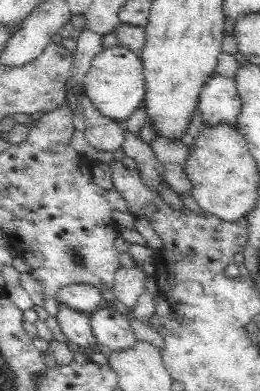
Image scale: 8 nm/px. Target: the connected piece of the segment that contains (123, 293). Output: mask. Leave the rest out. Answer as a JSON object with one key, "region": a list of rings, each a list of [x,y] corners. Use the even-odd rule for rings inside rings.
{"region":[[[138,261],[138,266],[118,267],[115,272],[113,294],[124,306],[133,310],[136,300],[143,293],[146,276],[143,271],[143,261]]]}

